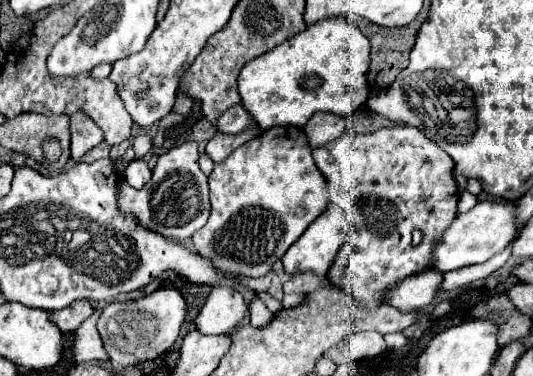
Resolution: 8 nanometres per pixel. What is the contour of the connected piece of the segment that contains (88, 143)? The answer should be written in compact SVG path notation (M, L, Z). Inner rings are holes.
M83 111L71 115L71 159L79 161L83 153L103 141L103 131Z

